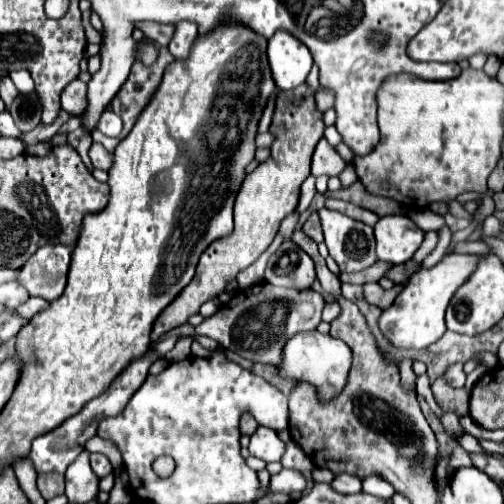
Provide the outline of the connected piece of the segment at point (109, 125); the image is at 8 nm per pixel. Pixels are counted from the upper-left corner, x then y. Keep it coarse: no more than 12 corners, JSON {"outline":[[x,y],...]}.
{"outline":[[104,111],[98,129],[108,137],[122,131],[122,119],[112,111]]}

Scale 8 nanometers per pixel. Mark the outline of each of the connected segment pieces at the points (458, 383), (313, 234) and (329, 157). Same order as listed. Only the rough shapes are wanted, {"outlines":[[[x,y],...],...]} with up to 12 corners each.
{"outlines":[[[462,363],[446,371],[446,379],[452,387],[464,387],[466,375]],[[312,213],[302,231],[322,243],[322,227],[318,213]],[[326,139],[312,157],[312,175],[338,177],[346,161]]]}

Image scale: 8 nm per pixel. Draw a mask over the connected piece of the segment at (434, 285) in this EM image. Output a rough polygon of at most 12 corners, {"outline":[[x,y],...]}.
{"outline":[[448,253],[416,271],[380,317],[402,349],[446,333],[454,291],[480,255]]}

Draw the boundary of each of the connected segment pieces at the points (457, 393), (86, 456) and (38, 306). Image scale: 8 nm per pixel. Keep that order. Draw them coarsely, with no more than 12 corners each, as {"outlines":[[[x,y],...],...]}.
{"outlines":[[[444,375],[432,383],[436,401],[458,417],[466,415],[468,391],[450,389]],[[82,451],[66,471],[68,503],[92,501],[98,477]],[[30,297],[14,309],[20,317],[32,319],[50,303],[40,297]]]}

